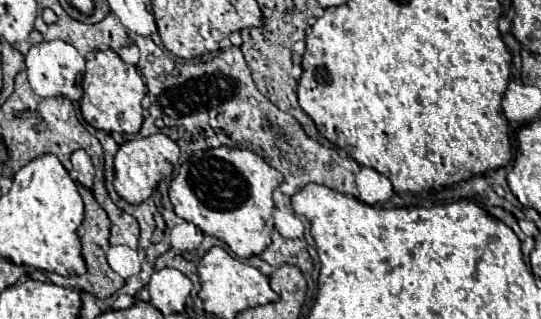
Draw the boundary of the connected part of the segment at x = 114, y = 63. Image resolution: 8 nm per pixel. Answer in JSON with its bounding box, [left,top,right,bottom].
[81,51,147,133]

